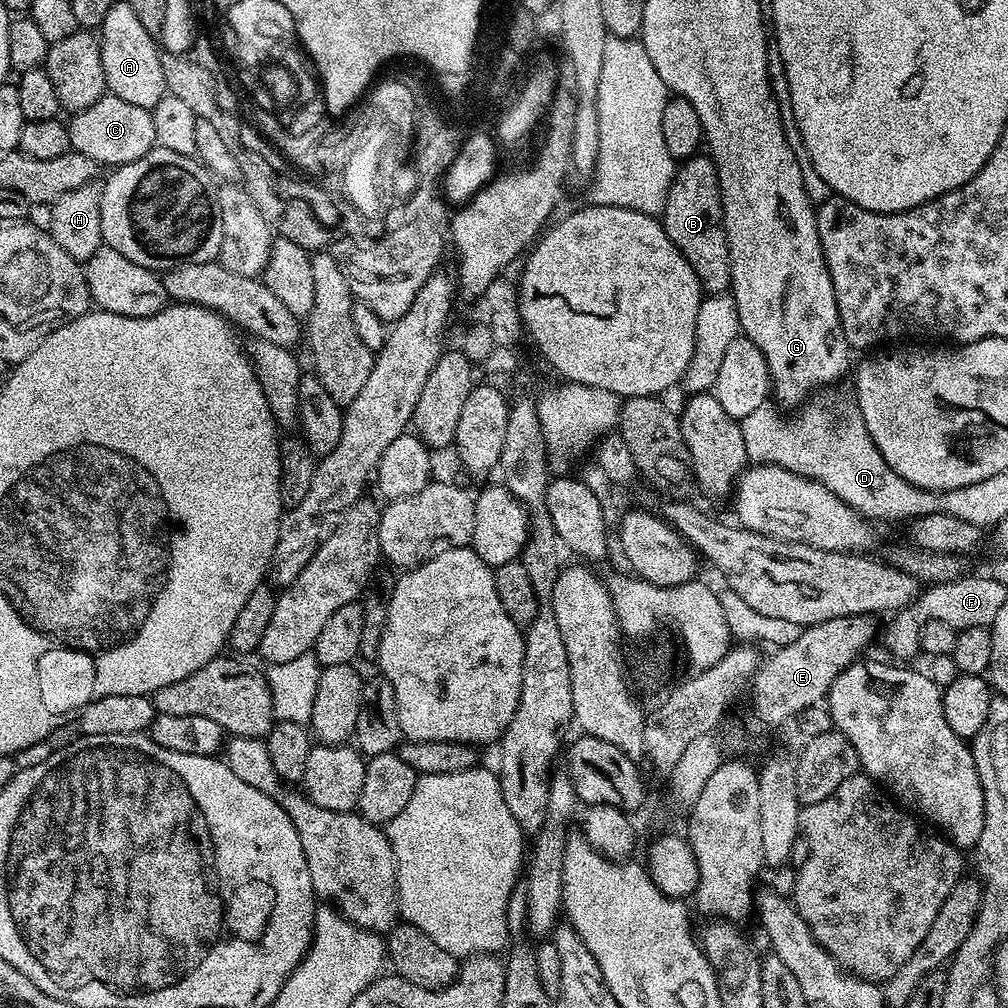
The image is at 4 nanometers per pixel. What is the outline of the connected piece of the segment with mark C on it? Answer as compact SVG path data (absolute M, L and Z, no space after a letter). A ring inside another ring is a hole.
M106 94L86 110L75 113L67 121L70 146L73 152L86 154L98 166L129 164L150 149L157 147L154 118L149 109L122 102L122 98Z

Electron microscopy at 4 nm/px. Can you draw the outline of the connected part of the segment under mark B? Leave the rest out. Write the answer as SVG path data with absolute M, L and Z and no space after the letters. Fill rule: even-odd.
M689 156L677 167L666 198L662 223L670 242L674 242L686 262L690 262L701 289L708 294L728 292L732 286L732 263L724 229L724 211L720 205L720 183L711 156Z

